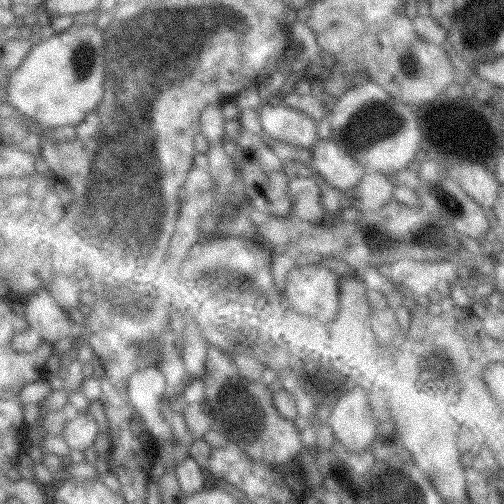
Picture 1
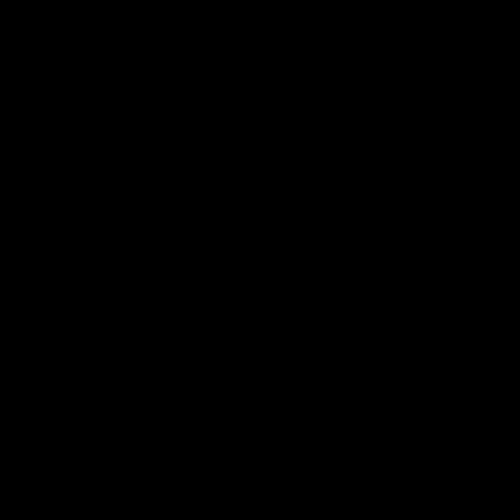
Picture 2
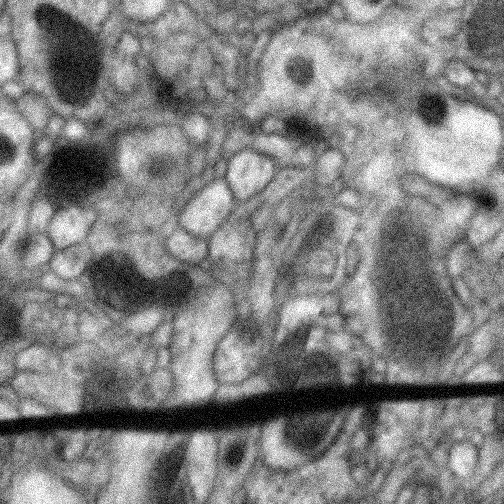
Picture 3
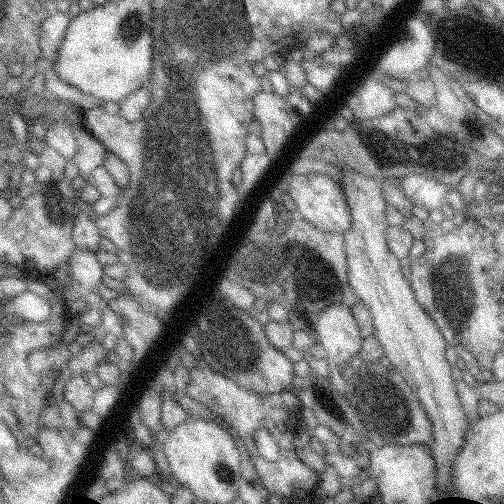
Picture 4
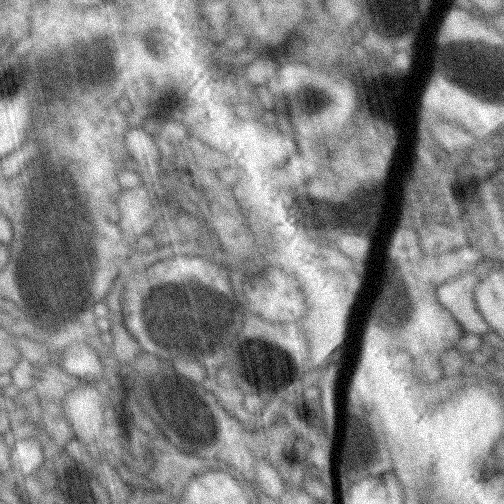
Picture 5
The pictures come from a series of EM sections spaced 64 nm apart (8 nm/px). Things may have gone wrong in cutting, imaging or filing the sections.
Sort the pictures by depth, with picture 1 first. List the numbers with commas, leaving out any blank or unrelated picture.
1, 4, 5, 3

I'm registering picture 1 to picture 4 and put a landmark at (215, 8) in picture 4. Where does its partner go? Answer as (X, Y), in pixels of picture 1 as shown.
(167, 31)

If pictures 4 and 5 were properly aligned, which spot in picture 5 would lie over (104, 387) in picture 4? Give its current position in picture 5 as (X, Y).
(18, 443)

